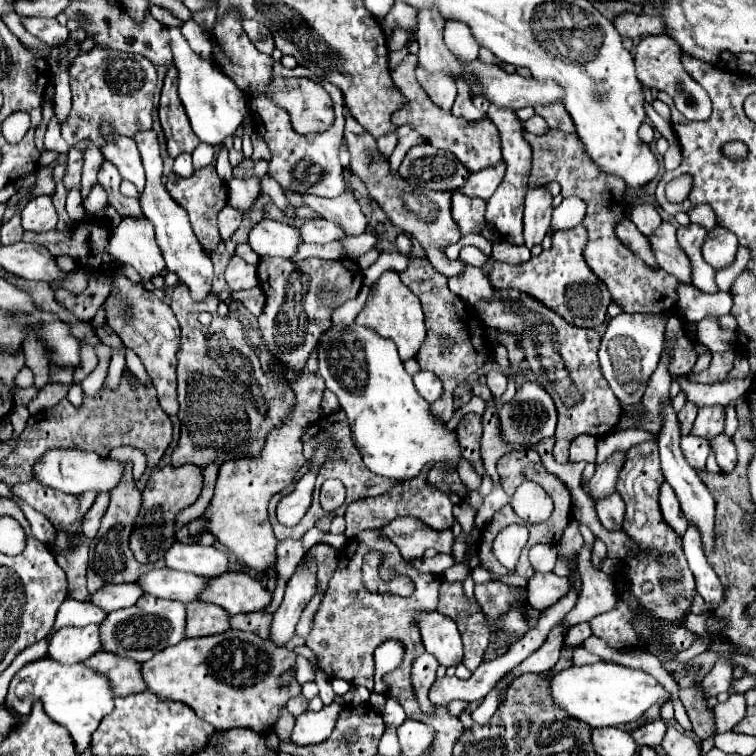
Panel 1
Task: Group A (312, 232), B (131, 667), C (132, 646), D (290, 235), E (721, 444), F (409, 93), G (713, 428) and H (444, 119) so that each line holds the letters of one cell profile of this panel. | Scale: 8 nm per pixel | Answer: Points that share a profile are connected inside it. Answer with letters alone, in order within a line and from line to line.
A
B
C
D
E
F H
G

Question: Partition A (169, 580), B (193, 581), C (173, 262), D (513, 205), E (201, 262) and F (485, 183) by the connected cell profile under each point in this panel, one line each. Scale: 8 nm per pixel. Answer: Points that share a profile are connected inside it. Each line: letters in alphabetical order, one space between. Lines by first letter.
A B
C E
D
F

